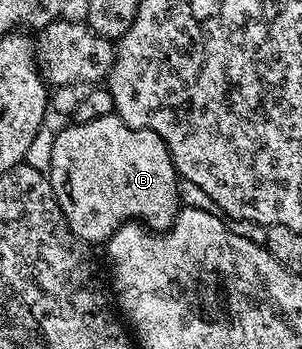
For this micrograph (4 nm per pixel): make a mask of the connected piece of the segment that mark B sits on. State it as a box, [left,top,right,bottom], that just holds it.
[48,115,180,243]

